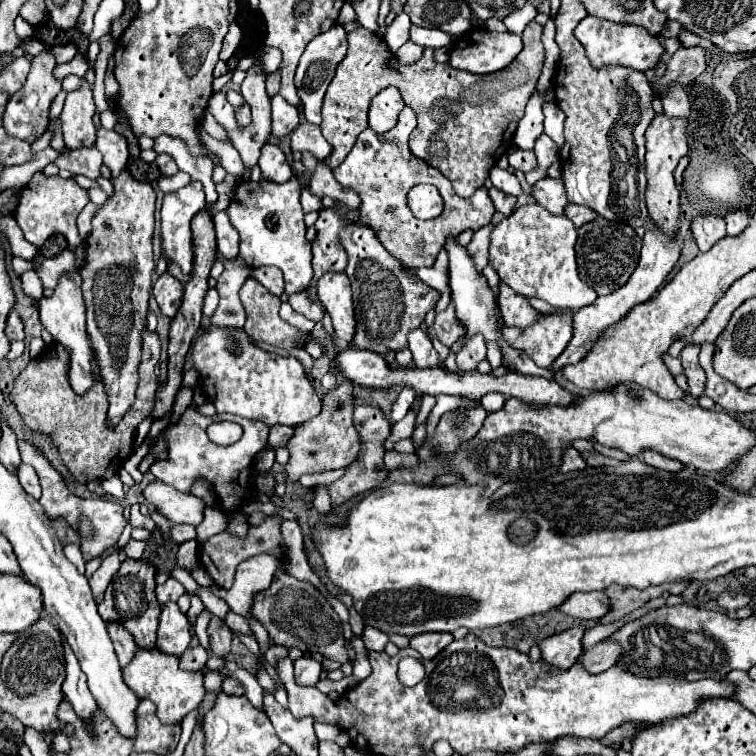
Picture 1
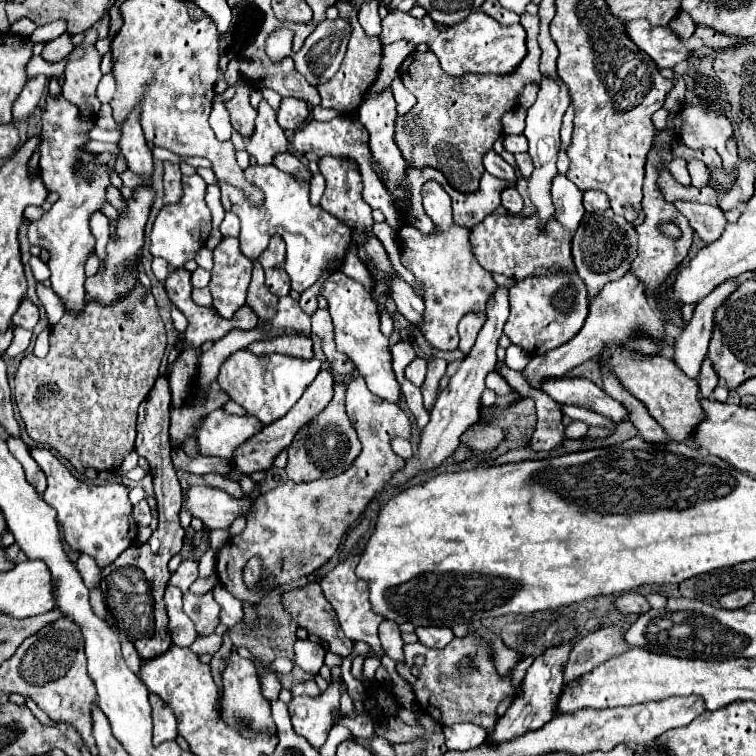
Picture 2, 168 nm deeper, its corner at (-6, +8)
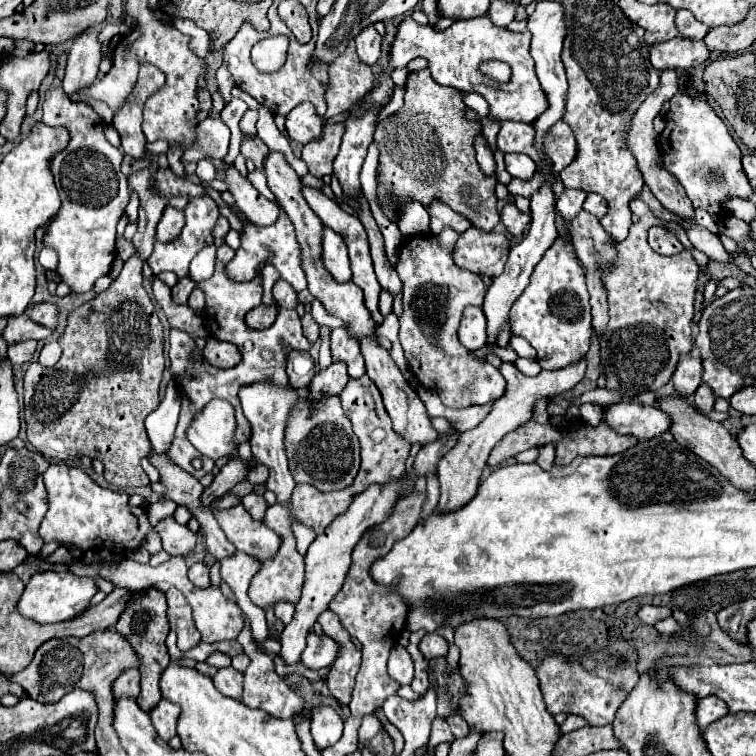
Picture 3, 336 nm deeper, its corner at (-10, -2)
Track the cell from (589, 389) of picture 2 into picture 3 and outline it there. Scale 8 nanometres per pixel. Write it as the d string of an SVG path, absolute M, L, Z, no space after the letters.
M621 402L605 408L607 424L619 434L631 434L639 440L651 440L669 430L671 418L657 406L639 402Z

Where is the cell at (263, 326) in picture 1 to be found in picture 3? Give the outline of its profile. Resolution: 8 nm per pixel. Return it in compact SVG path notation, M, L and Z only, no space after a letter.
M267 264L265 268L263 268L263 272L261 272L261 276L263 276L263 304L273 304L275 300L273 300L273 296L271 296L271 288L273 288L273 284L275 284L275 280L279 278L279 272L277 272L277 268L275 266L271 266L271 264Z

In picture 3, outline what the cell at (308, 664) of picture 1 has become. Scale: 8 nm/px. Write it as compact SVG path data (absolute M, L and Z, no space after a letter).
M309 632L307 648L303 650L301 660L307 668L323 672L333 664L333 660L337 658L337 652L339 652L337 642L331 642L331 638L327 634L319 636L315 632Z

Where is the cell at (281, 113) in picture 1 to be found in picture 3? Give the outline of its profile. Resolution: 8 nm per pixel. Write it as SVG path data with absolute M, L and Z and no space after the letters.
M307 102L295 106L287 114L287 132L295 142L307 144L311 140L321 138L323 126L325 126L325 118L317 116L315 106L311 106Z

